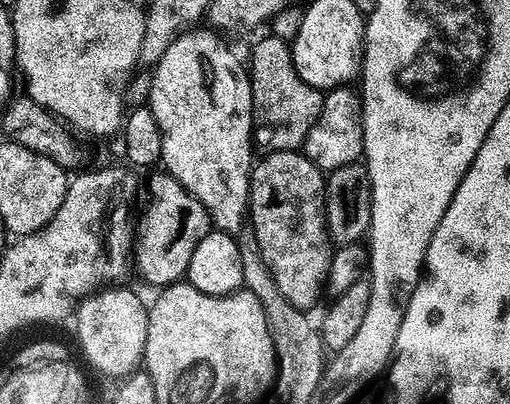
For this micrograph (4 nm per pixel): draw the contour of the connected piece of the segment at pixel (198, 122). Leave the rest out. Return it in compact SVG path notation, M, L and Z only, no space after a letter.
M187 28L171 41L151 70L148 108L162 135L163 170L203 203L219 232L234 235L248 209L254 164L252 82L237 55L213 28L207 28Z

